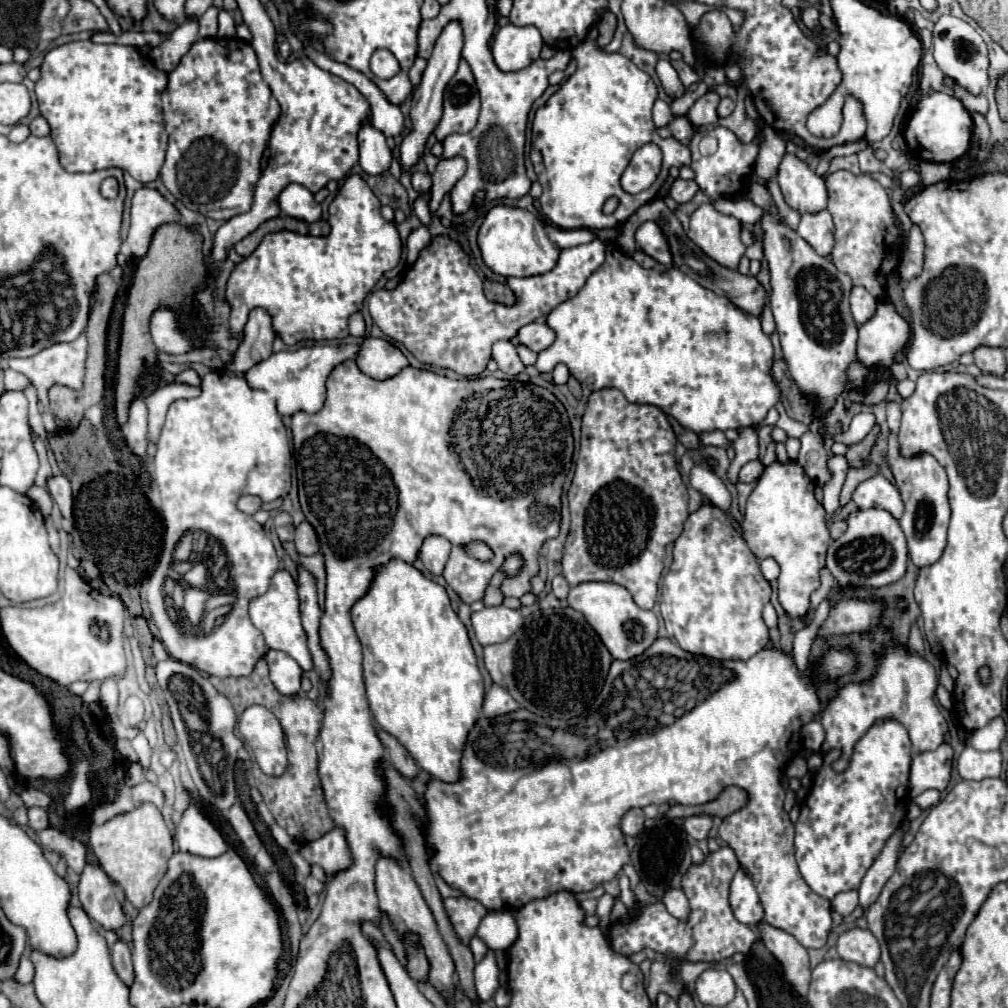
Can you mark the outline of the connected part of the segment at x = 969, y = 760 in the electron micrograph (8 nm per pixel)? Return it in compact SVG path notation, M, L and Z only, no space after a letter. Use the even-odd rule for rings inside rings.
M966 746L958 757L958 773L962 779L970 779L970 781L1000 777L1002 762L1000 750L978 751L974 747Z

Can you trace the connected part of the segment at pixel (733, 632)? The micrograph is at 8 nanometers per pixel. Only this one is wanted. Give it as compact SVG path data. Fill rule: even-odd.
M704 505L692 513L684 531L674 543L672 565L662 581L660 611L668 635L672 635L684 651L706 655L712 659L750 659L768 645L768 627L762 619L762 607L770 599L770 583L762 577L758 561L746 547L742 535L732 527L724 511L714 505Z

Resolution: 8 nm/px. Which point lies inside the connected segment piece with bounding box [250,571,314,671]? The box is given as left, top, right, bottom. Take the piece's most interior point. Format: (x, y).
(276, 614)

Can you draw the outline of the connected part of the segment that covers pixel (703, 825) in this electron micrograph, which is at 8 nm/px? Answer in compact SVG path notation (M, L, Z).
M694 815L694 817L688 817L684 821L684 829L694 839L706 839L708 837L708 831L712 829L712 817L710 815Z

